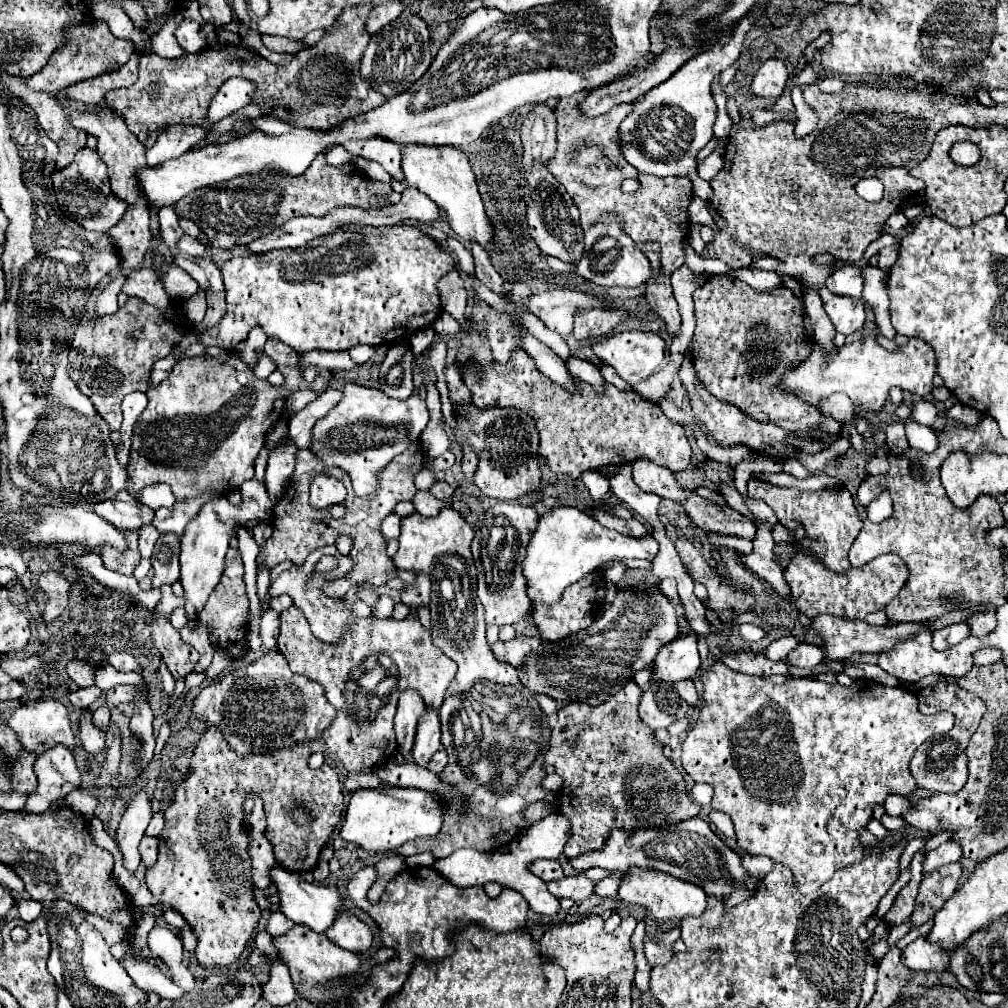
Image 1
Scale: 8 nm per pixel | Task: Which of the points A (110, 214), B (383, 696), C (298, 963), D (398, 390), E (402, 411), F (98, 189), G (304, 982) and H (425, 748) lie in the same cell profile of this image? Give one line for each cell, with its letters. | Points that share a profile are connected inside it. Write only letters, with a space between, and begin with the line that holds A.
A F
B
C G
D
E
H

